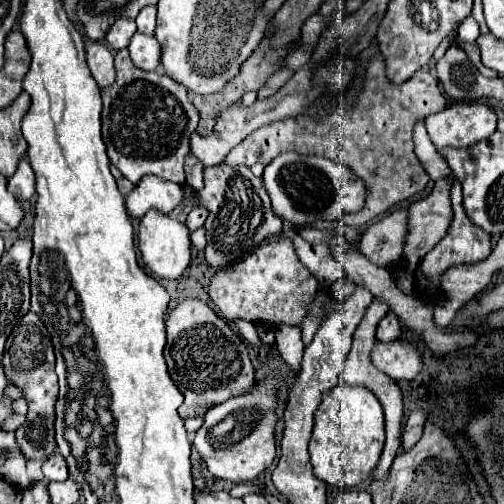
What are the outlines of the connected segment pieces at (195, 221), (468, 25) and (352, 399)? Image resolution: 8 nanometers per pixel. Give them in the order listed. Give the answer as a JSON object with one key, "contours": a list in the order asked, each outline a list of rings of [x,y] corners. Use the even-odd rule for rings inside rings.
{"contours":[[[[195,207],[195,209],[193,209],[189,215],[187,215],[187,221],[185,221],[185,225],[187,225],[191,231],[195,231],[197,227],[201,227],[201,225],[205,223],[207,215],[209,215],[209,211],[207,211],[205,207]]],[[[469,15],[469,17],[461,23],[459,33],[457,33],[457,39],[463,41],[463,43],[475,43],[477,37],[479,37],[479,25],[477,25],[477,21]]],[[[335,385],[315,411],[315,427],[309,443],[313,471],[331,487],[349,489],[373,479],[373,469],[385,445],[383,407],[379,399],[357,385]]]]}

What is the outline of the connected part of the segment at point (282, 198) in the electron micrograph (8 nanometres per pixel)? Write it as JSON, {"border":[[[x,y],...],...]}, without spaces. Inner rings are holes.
{"border":[[[285,153],[275,157],[263,173],[263,183],[271,195],[275,213],[297,225],[311,225],[315,219],[341,219],[345,213],[355,213],[365,203],[363,181],[345,165],[337,165],[325,157]]]}

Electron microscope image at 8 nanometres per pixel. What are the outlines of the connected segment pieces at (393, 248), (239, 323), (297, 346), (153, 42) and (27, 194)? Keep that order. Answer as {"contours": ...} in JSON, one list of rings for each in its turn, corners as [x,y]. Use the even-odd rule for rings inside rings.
{"contours":[[[[397,209],[381,221],[367,227],[361,235],[359,251],[377,267],[389,267],[403,253],[403,237],[407,235],[407,209]]],[[[237,319],[234,321],[234,324],[239,329],[242,337],[248,340],[253,347],[259,348],[262,345],[262,342],[252,323],[243,319]]],[[[277,325],[275,331],[275,345],[285,359],[285,363],[291,367],[289,375],[297,375],[301,367],[303,357],[303,341],[301,341],[301,329],[289,327],[289,325]]],[[[135,33],[131,43],[129,43],[129,51],[131,51],[131,59],[133,59],[135,67],[139,67],[143,71],[159,69],[161,45],[153,35]]],[[[27,159],[19,163],[15,175],[9,179],[9,187],[19,201],[29,201],[35,195],[35,171]]]]}

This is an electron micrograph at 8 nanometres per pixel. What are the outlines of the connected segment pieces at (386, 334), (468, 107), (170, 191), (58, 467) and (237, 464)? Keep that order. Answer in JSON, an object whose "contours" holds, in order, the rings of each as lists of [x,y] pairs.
{"contours":[[[[395,313],[385,315],[377,327],[377,341],[391,343],[391,341],[397,341],[401,335],[403,335],[403,327],[401,327],[397,315]]],[[[451,103],[443,111],[429,115],[425,125],[439,151],[445,147],[467,149],[495,133],[497,117],[481,103]]],[[[143,177],[125,197],[129,215],[143,217],[149,209],[171,213],[181,203],[181,185],[161,177]]],[[[61,453],[51,455],[51,459],[47,459],[47,463],[43,463],[43,475],[47,481],[63,481],[69,477],[67,463]]],[[[267,377],[265,381],[255,383],[255,391],[229,399],[227,403],[215,405],[205,413],[201,429],[195,431],[193,445],[213,477],[233,483],[245,483],[257,479],[257,475],[273,463],[277,421],[275,389],[279,387],[279,383],[281,379]]]]}

